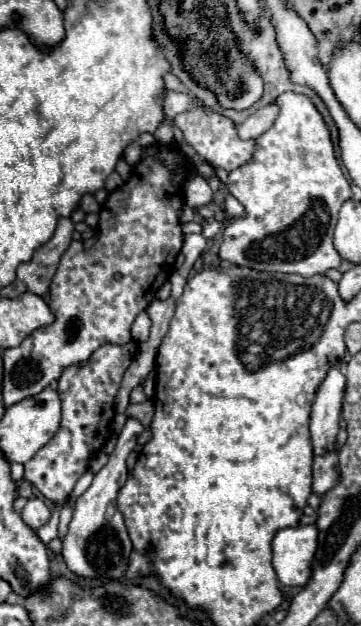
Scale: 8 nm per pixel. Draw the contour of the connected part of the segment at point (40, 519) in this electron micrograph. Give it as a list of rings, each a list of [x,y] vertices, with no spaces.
[[[28,499],[24,511],[22,511],[22,521],[32,527],[32,529],[40,529],[42,525],[48,523],[52,511],[48,509],[48,505],[42,499]]]

